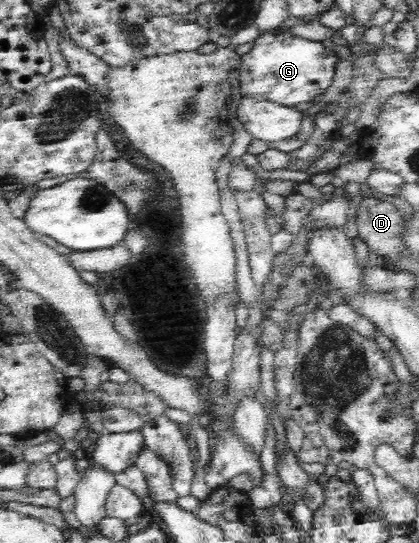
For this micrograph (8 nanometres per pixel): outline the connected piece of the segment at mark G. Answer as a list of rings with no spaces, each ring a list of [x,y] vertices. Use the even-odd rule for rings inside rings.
[[[289,29],[269,31],[253,41],[253,47],[243,57],[239,72],[241,95],[269,100],[287,107],[312,101],[325,93],[336,73],[337,55],[323,43],[309,41],[291,34]]]

